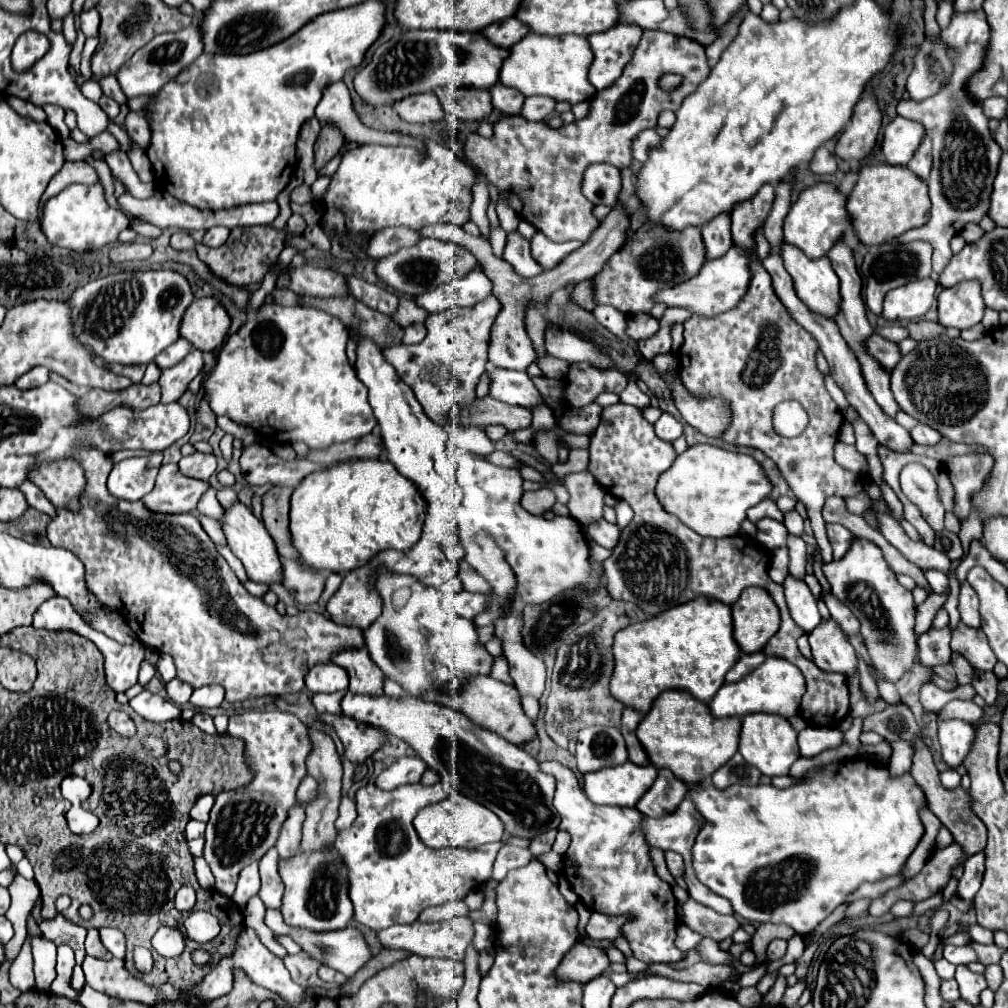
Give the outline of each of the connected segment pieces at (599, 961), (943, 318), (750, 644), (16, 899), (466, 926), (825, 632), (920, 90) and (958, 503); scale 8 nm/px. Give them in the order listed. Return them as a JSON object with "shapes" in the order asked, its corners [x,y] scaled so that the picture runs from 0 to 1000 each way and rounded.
{"shapes":[[[[573,934],[558,951],[552,961],[552,967],[560,973],[575,973],[583,975],[585,971],[599,965],[605,957],[605,951],[597,939],[581,938]]],[[[970,277],[954,279],[931,293],[931,318],[937,324],[960,326],[974,318],[978,301]]],[[[740,582],[726,600],[728,634],[736,648],[752,648],[774,622],[774,608],[756,582]]],[[[16,868],[8,882],[10,882],[10,888],[12,888],[12,898],[6,904],[6,910],[10,910],[10,914],[14,918],[14,929],[5,938],[5,943],[7,953],[13,954],[26,930],[26,908],[32,902],[34,894],[38,892],[40,884],[38,884],[36,874],[26,872],[22,868]]],[[[448,910],[444,914],[437,914],[437,916],[405,916],[405,918],[389,918],[385,922],[375,924],[375,932],[379,934],[381,939],[391,939],[391,941],[403,941],[411,947],[419,947],[419,949],[444,949],[450,953],[458,953],[460,951],[460,941],[464,939],[464,936],[470,930],[470,922],[468,922],[468,914],[464,910]]],[[[825,614],[813,616],[813,620],[804,628],[804,642],[808,658],[817,666],[837,668],[839,672],[849,666],[849,648],[841,632]]],[[[919,39],[907,59],[907,70],[901,76],[899,88],[905,98],[915,100],[931,92],[942,72],[944,61],[938,57],[938,45],[935,39],[931,43]]],[[[954,451],[937,457],[937,467],[946,481],[946,507],[952,517],[956,517],[964,507],[964,493],[976,481],[976,473],[982,469],[980,451]]]]}

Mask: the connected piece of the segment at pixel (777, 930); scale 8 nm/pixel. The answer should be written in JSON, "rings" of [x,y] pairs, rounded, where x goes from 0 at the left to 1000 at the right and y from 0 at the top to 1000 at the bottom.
{"rings":[[[756,916],[750,926],[748,926],[748,945],[750,949],[760,949],[760,939],[766,932],[784,932],[788,928],[786,922],[780,918],[766,918],[766,916]]]}

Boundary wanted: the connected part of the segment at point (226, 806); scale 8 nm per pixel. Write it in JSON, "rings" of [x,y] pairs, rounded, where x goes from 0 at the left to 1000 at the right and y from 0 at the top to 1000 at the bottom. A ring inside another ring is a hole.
{"rings":[[[248,705],[228,711],[226,727],[244,735],[244,751],[252,759],[254,771],[244,781],[216,787],[208,805],[202,852],[214,870],[212,882],[216,886],[230,890],[236,866],[250,854],[258,854],[260,848],[272,840],[278,818],[282,816],[290,795],[294,795],[294,783],[304,769],[302,755],[308,747],[304,725],[304,719],[292,707]]]}

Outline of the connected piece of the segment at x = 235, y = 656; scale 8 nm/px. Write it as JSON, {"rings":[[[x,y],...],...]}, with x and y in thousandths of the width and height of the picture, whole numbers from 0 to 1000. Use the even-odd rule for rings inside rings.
{"rings":[[[83,445],[83,449],[79,449],[79,453],[75,453],[75,457],[79,457],[83,461],[83,467],[85,467],[85,473],[87,473],[87,483],[83,487],[83,493],[81,493],[81,505],[79,509],[71,509],[71,507],[63,507],[63,505],[58,505],[58,511],[48,519],[48,535],[52,541],[56,543],[65,543],[69,547],[73,547],[83,563],[85,563],[85,578],[87,578],[87,584],[101,596],[101,600],[105,600],[107,604],[115,604],[117,608],[123,610],[123,614],[127,616],[127,620],[131,622],[131,626],[135,628],[137,636],[155,644],[155,646],[161,646],[161,648],[169,648],[173,652],[173,660],[175,660],[175,666],[177,666],[177,674],[190,680],[190,682],[202,682],[202,680],[220,680],[224,684],[224,695],[226,697],[234,697],[234,695],[244,695],[244,693],[256,693],[256,691],[264,691],[264,689],[274,689],[274,691],[284,691],[284,689],[290,689],[290,688],[296,688],[304,682],[302,674],[306,670],[306,666],[315,660],[315,658],[327,658],[329,652],[341,644],[361,644],[363,638],[361,638],[361,630],[359,630],[359,624],[355,622],[345,622],[345,620],[337,620],[337,618],[331,618],[329,614],[313,608],[313,606],[298,606],[296,610],[278,610],[274,606],[274,602],[270,600],[264,600],[262,594],[258,592],[252,592],[248,590],[240,578],[236,576],[236,572],[232,570],[232,566],[226,563],[224,555],[220,551],[216,551],[210,535],[204,531],[204,527],[200,525],[196,513],[192,509],[181,509],[181,511],[155,511],[147,505],[143,505],[141,499],[127,499],[127,497],[121,497],[121,495],[115,495],[107,489],[105,485],[105,473],[111,465],[111,457],[109,453],[105,453],[103,449],[95,449],[95,445]]]}

